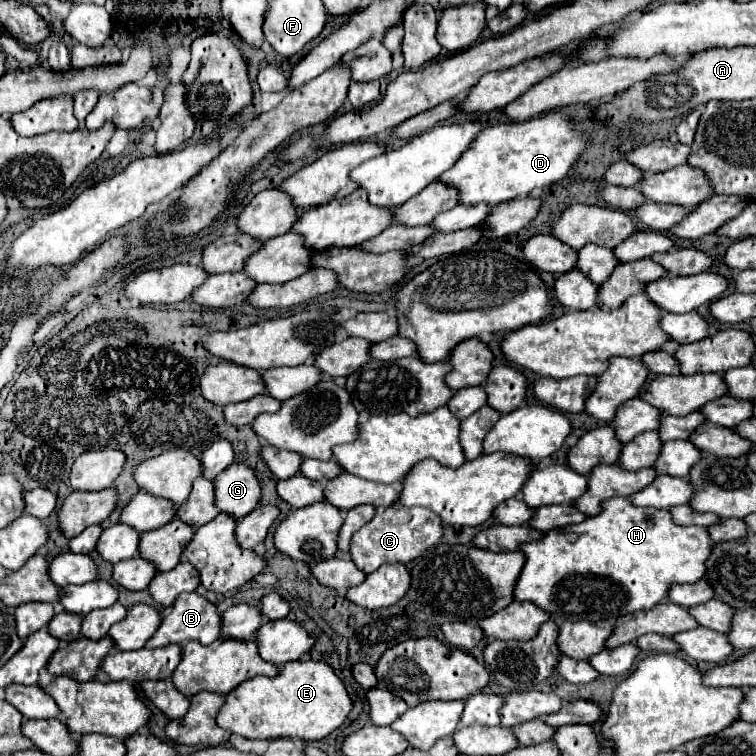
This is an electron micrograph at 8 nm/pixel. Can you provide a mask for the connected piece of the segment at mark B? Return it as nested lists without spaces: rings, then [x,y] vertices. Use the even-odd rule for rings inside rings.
[[[180,593],[172,603],[172,607],[166,611],[160,627],[150,637],[146,647],[156,649],[170,643],[182,643],[182,641],[198,641],[202,645],[210,645],[218,637],[220,637],[220,611],[216,609],[216,605],[200,597],[198,593]]]

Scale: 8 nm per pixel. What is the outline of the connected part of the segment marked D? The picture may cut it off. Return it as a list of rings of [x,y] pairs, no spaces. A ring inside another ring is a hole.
[[[548,113],[546,117],[534,117],[524,123],[502,123],[482,129],[472,141],[472,147],[438,181],[456,189],[458,203],[462,205],[488,203],[494,207],[566,177],[584,147],[584,135],[562,113]]]

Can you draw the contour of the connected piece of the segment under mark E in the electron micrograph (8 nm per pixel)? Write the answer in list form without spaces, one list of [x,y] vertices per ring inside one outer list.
[[[292,661],[292,663],[278,667],[278,671],[280,675],[276,677],[248,679],[248,683],[240,683],[236,691],[230,691],[224,697],[224,705],[220,707],[216,715],[216,725],[230,733],[242,735],[246,739],[272,741],[272,739],[282,739],[282,737],[290,737],[290,739],[298,737],[302,741],[318,741],[344,723],[346,715],[352,709],[352,699],[344,683],[334,675],[330,665],[326,665],[324,661]]]

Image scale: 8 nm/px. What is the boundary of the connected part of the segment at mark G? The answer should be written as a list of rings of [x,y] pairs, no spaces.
[[[232,463],[214,479],[216,507],[236,521],[248,515],[260,499],[260,485],[254,471],[242,463]]]

